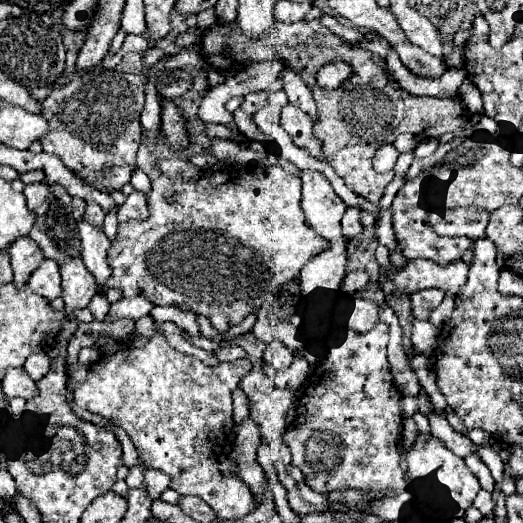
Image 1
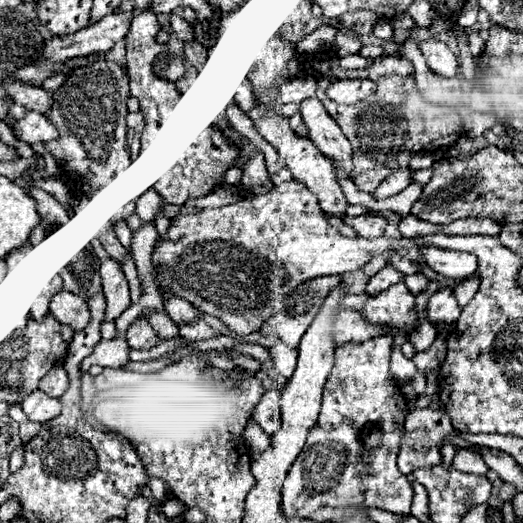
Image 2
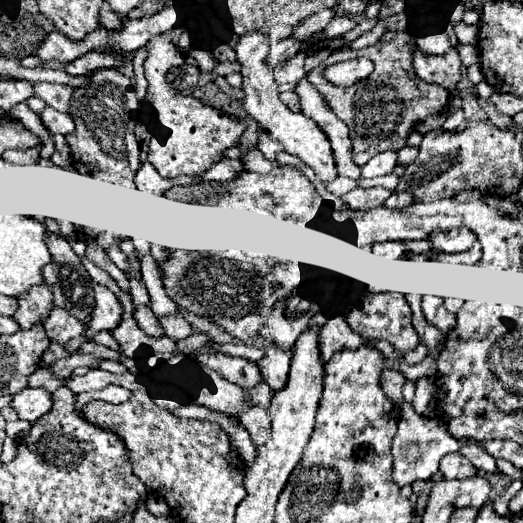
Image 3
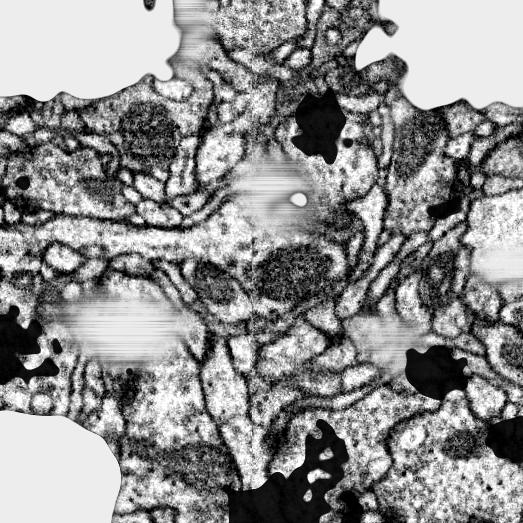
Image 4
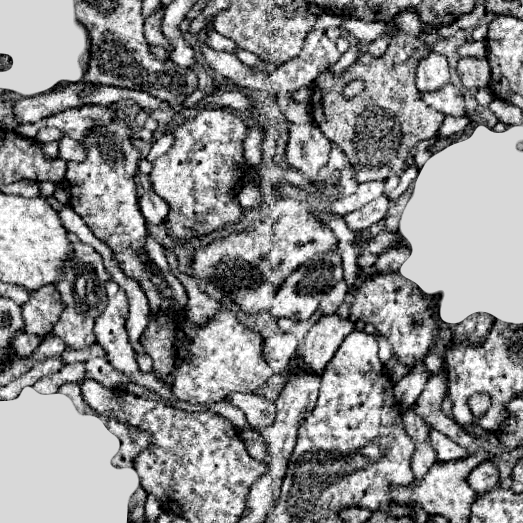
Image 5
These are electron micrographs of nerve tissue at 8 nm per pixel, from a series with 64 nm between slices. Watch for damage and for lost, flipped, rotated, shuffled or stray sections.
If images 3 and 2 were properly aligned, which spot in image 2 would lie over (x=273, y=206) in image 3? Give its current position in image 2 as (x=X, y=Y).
(x=278, y=233)

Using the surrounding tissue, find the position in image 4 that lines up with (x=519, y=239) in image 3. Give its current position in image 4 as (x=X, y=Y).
(x=6, y=255)

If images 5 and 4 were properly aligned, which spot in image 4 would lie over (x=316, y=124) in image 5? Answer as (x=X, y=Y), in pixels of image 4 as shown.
(x=206, y=124)

